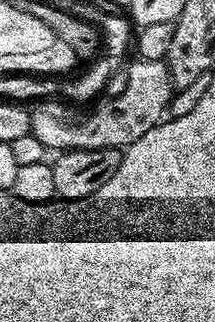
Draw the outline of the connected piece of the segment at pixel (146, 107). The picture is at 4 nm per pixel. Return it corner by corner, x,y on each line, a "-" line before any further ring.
136,58
134,62
127,71
127,84
112,99
100,98
88,115
82,115
79,112
82,110
76,109
62,98
38,100
30,108
30,135
37,137
37,141
41,141
41,145
45,145
51,153
77,149
126,149
141,141
141,137
145,137
149,129
164,122
171,105
173,88
171,74
164,60

